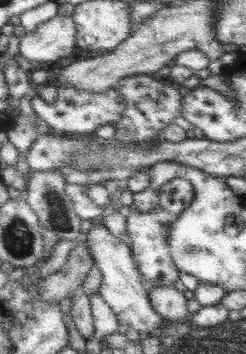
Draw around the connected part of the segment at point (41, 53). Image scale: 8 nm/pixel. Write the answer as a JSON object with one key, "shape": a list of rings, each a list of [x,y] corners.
{"shape":[[[56,16],[54,20],[42,23],[32,33],[27,32],[19,43],[17,58],[29,64],[33,61],[54,62],[56,59],[79,53],[74,17]]]}

